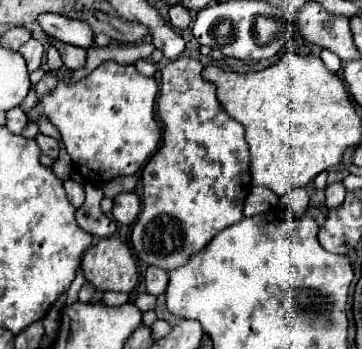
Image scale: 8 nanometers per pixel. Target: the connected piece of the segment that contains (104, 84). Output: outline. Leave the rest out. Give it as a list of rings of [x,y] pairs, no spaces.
[[[106,61],[100,67],[96,67],[88,77],[76,83],[70,81],[70,73],[62,75],[56,87],[50,93],[46,93],[38,101],[38,105],[28,113],[28,121],[38,121],[40,115],[48,117],[50,123],[60,131],[76,173],[80,173],[88,183],[98,185],[120,175],[134,175],[158,149],[162,129],[156,121],[156,95],[158,85],[152,77],[140,75],[134,65],[118,65],[114,61]]]

